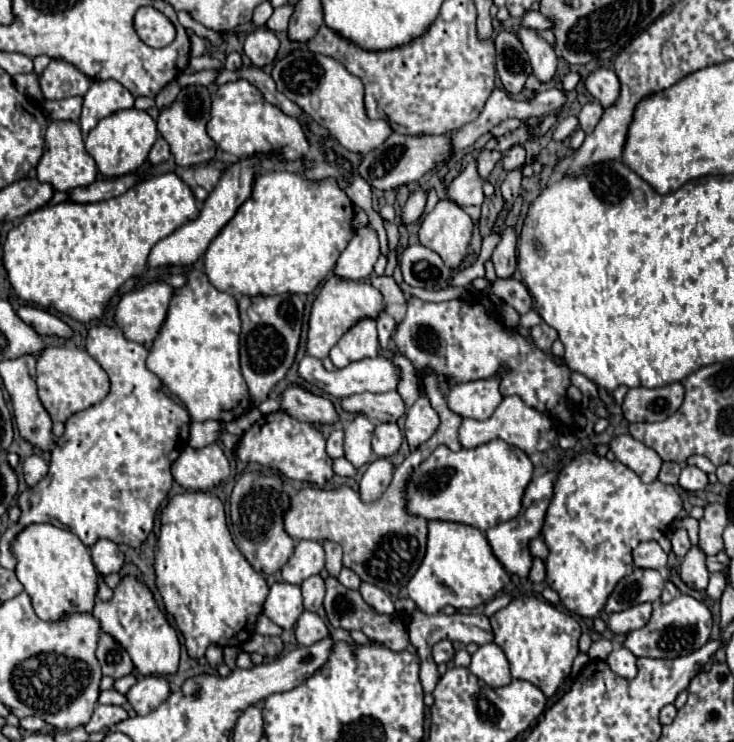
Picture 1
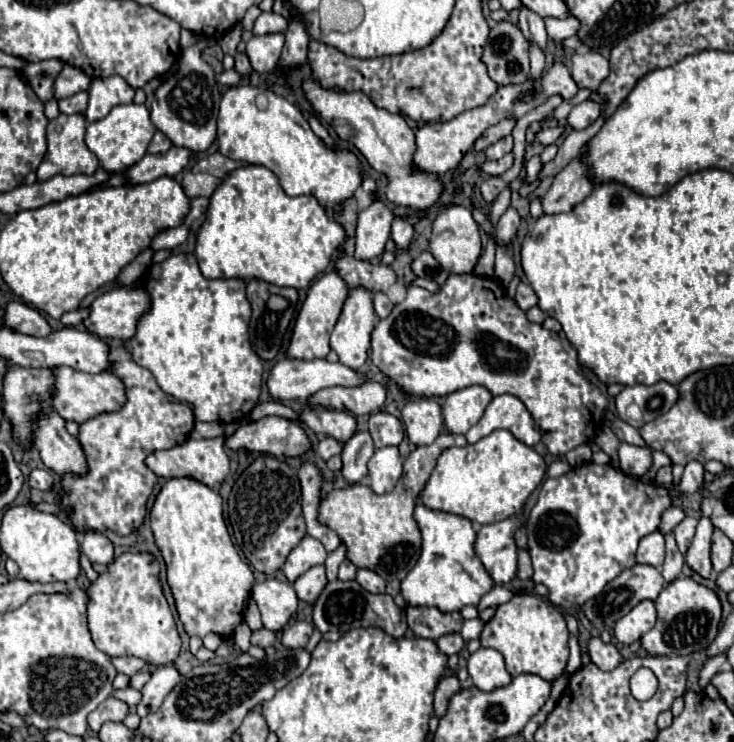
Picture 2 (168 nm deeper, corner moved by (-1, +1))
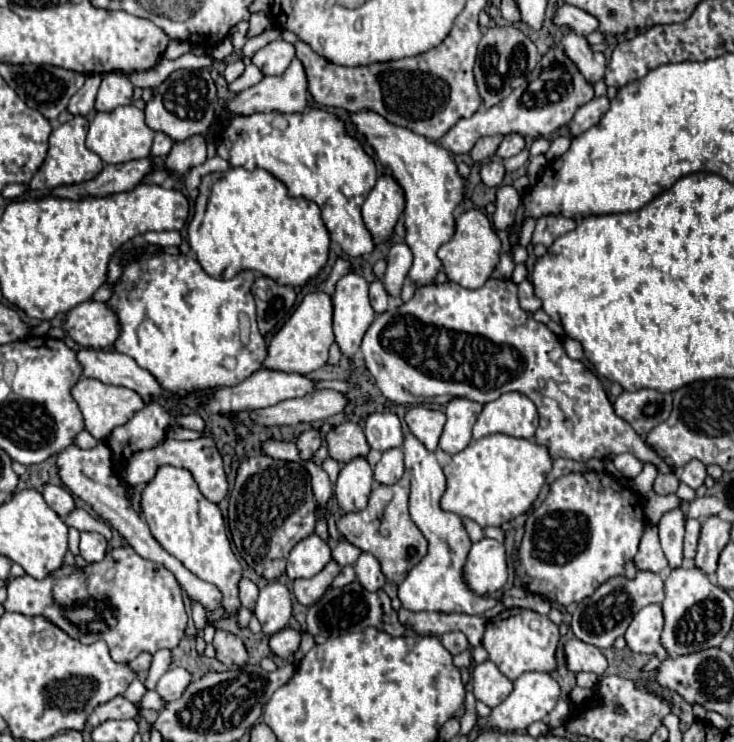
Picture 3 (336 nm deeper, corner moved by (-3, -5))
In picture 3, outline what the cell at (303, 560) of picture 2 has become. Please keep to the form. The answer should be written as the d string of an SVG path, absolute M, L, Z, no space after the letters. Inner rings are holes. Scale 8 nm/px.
M310 534L308 538L300 540L290 556L288 556L288 578L298 580L298 578L312 578L316 576L328 562L330 562L330 546L318 538L316 534Z

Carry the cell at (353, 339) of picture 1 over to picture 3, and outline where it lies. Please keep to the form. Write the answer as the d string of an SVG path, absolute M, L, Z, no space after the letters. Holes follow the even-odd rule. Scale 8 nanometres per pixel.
M346 274L332 296L334 300L334 336L344 358L354 362L366 328L374 322L374 310L368 300L368 282L362 274Z

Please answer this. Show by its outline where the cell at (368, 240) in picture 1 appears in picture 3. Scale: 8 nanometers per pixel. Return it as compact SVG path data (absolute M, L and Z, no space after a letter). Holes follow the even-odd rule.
M392 176L378 178L376 186L362 204L362 218L372 234L374 244L386 242L404 210L404 192Z

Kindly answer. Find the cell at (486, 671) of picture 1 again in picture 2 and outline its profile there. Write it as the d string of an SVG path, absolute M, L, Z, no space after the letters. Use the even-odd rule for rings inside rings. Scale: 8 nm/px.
M480 648L468 658L468 672L474 686L482 692L504 688L512 682L512 676L506 672L504 658L492 648Z

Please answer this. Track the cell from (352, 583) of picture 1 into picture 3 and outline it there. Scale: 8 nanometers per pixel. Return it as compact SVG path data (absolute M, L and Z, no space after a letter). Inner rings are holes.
M344 566L344 568L342 568L342 572L340 572L340 574L334 578L332 586L334 586L334 588L342 588L342 586L346 586L346 584L354 582L354 580L356 580L354 568L352 568L352 566Z

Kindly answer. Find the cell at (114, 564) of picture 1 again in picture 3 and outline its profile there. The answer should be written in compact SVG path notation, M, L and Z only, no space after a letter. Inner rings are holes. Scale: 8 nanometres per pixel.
M82 532L80 534L80 556L86 562L104 560L108 552L108 542L98 532Z

